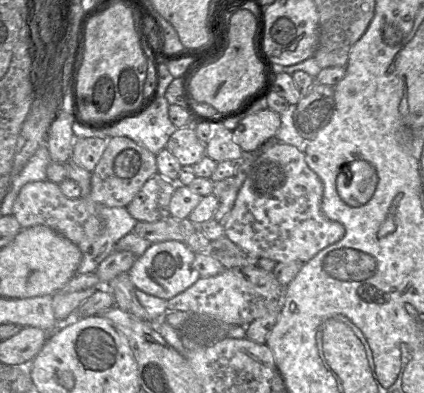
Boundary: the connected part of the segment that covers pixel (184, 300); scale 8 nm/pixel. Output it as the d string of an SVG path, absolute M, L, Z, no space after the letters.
M245 266L224 269L218 275L199 279L185 291L167 300L167 312L182 311L193 314L193 316L209 316L221 320L230 325L246 327L255 319L271 313L279 313L282 307L282 299L285 287L282 286L272 271L266 271L258 266Z

